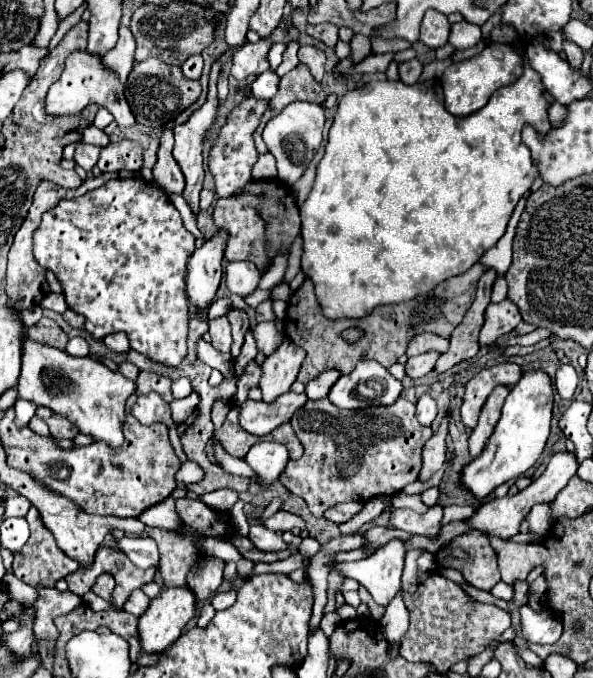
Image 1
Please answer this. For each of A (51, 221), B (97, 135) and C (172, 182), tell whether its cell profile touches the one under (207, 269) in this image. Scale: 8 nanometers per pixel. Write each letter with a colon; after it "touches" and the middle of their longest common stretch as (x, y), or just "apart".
A: touches (185, 276)
B: apart
C: apart

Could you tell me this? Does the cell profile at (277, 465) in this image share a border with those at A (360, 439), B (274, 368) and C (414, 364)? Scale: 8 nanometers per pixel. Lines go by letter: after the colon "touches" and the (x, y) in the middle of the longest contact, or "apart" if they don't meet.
A: touches (282, 469)
B: apart
C: apart

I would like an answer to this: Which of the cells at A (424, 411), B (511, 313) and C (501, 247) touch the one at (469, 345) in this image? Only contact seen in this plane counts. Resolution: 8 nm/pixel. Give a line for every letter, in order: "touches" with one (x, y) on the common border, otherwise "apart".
A: apart
B: touches (482, 325)
C: touches (493, 269)

